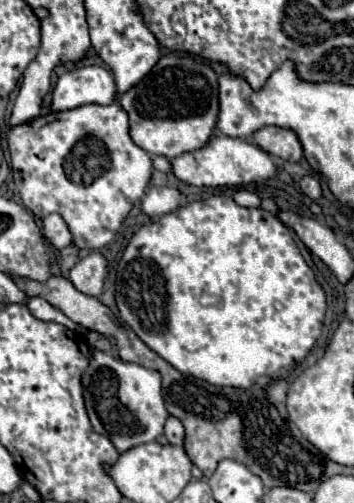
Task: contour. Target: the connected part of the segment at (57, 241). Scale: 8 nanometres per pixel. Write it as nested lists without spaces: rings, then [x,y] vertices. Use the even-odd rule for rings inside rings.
[[[49,214],[47,218],[43,218],[43,236],[57,250],[63,250],[71,244],[71,232],[59,214]]]

